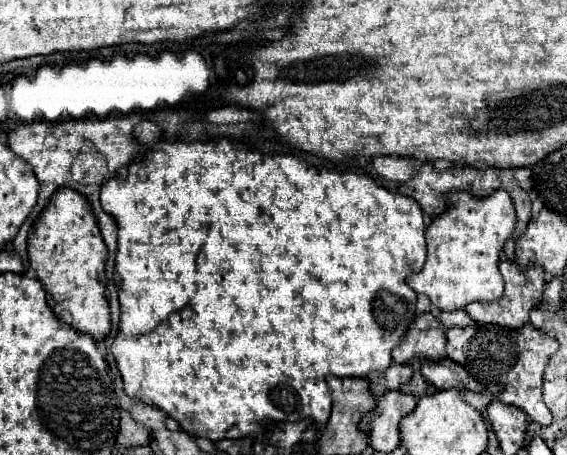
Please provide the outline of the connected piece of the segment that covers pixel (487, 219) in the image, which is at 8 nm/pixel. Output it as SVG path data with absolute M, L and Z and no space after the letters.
M452 192L448 196L448 208L444 210L444 216L436 216L436 220L430 220L426 228L426 244L428 244L428 258L424 268L418 274L408 276L408 286L416 290L416 294L426 294L434 306L440 310L460 310L468 302L490 302L498 300L504 292L504 282L498 272L498 262L500 262L500 252L512 236L516 224L516 214L514 214L514 204L512 198L506 192L494 192L492 196L484 196L480 200L478 196L468 196L468 192Z

